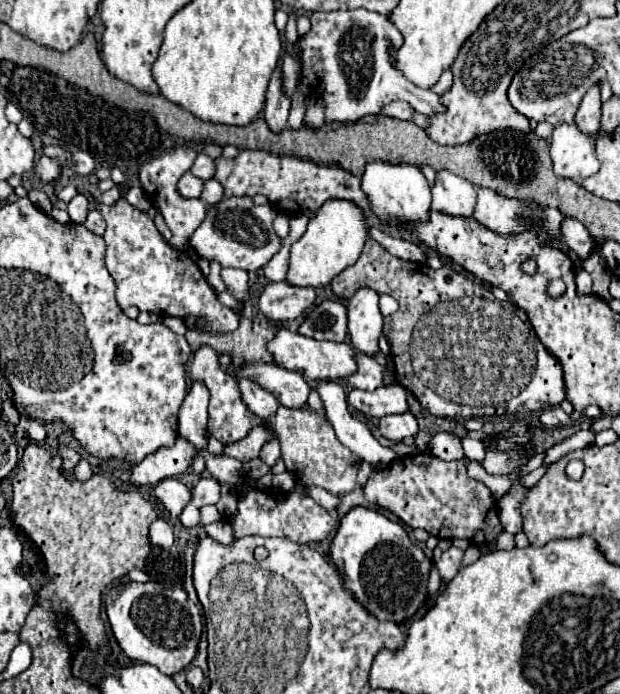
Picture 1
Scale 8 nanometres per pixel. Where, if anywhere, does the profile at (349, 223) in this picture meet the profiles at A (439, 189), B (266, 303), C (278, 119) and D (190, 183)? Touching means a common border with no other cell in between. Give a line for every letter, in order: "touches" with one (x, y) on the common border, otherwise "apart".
A: apart
B: touches (299, 286)
C: apart
D: apart

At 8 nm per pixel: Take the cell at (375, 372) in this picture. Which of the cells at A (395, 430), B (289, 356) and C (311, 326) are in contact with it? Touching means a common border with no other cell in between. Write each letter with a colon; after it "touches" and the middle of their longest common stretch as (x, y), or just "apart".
A: apart
B: touches (355, 364)
C: apart

